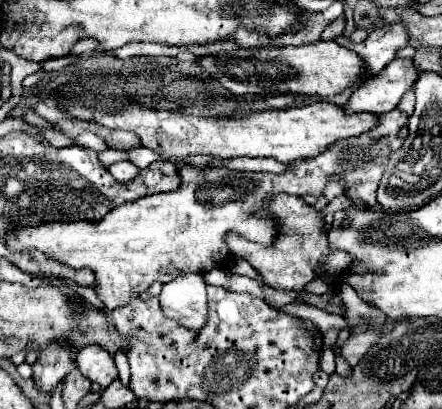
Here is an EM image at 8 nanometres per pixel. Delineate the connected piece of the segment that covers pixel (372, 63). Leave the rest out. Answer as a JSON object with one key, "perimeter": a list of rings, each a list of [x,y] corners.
{"perimeter":[[[401,24],[389,26],[385,30],[375,30],[367,36],[365,42],[357,44],[345,36],[337,38],[337,42],[349,50],[353,50],[365,68],[365,76],[371,78],[383,70],[385,64],[389,64],[395,58],[397,48],[407,46],[407,34]]]}

